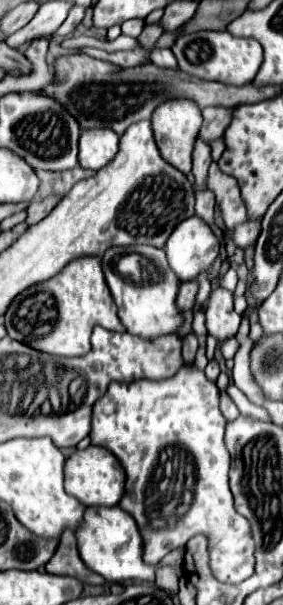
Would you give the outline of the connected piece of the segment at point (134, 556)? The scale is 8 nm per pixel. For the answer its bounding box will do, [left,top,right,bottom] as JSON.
[76,507,185,581]

